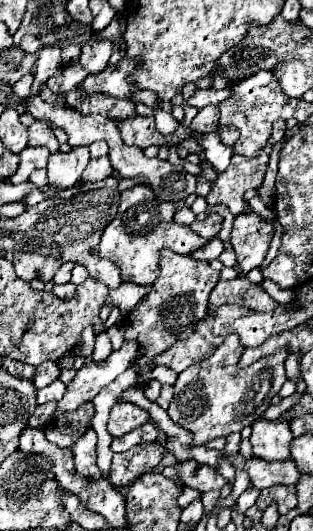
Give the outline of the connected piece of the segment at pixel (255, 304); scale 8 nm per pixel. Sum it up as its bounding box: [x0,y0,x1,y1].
[209,276,281,312]

